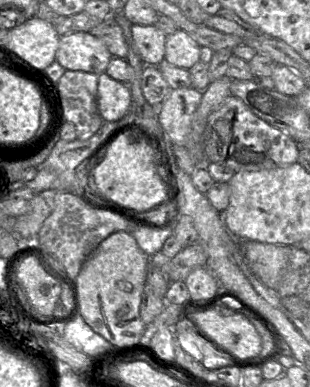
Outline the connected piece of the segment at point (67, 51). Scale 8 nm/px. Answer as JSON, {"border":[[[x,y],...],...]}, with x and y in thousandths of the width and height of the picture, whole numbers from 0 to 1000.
{"border":[[[235,83],[190,98],[181,158],[216,183],[323,194],[361,152],[342,116],[290,83]]]}

